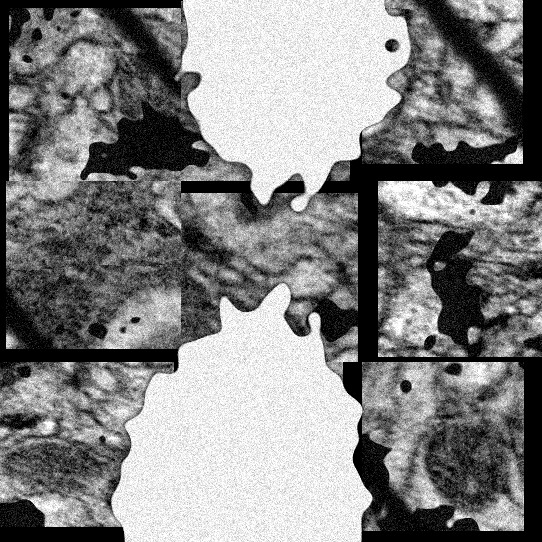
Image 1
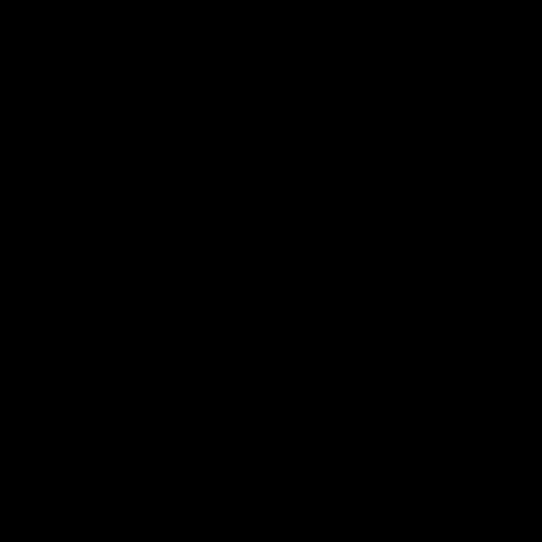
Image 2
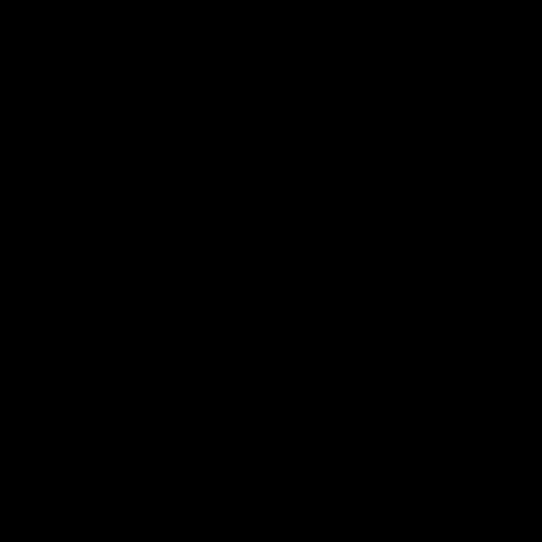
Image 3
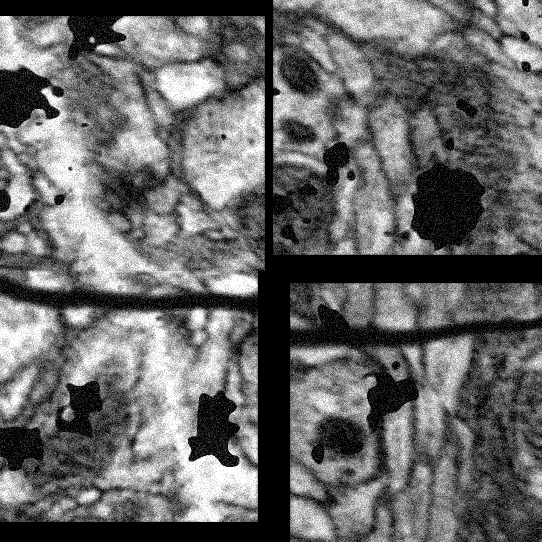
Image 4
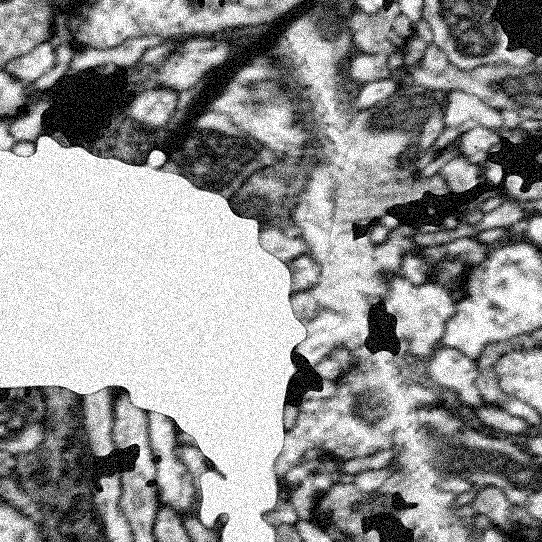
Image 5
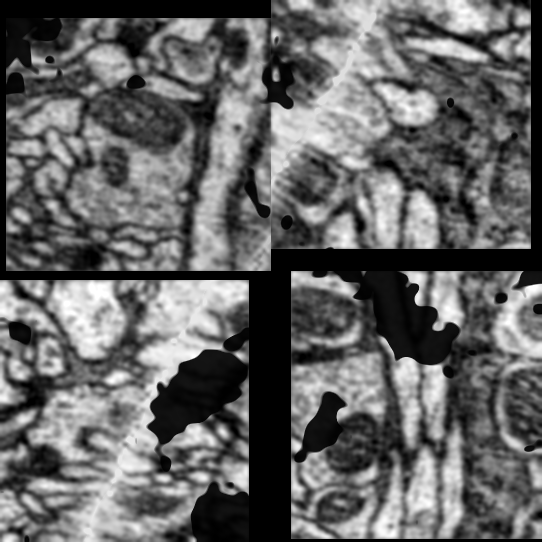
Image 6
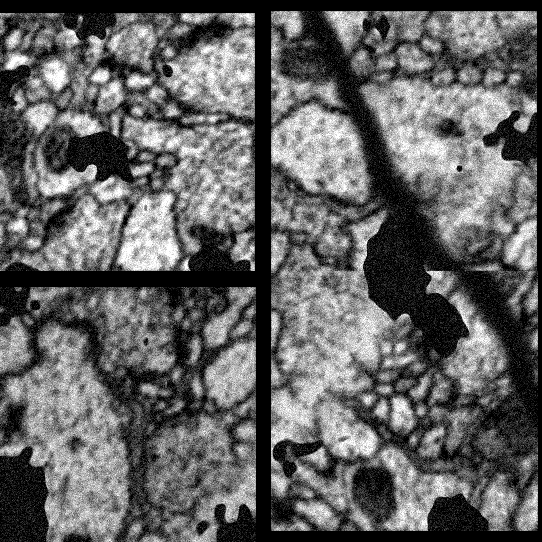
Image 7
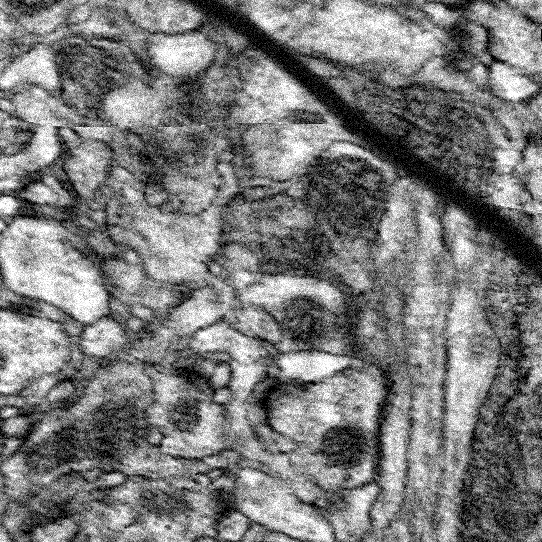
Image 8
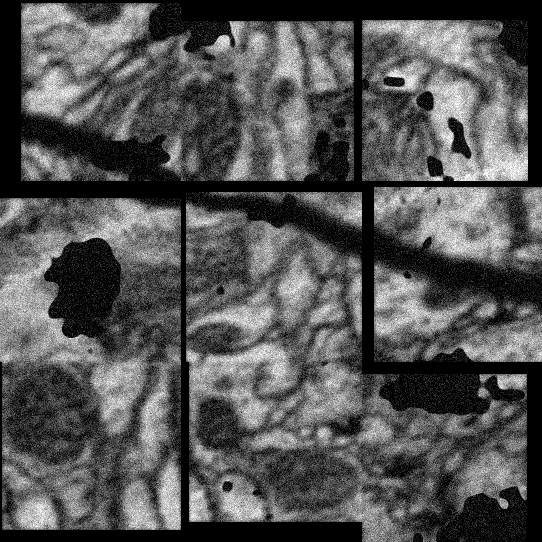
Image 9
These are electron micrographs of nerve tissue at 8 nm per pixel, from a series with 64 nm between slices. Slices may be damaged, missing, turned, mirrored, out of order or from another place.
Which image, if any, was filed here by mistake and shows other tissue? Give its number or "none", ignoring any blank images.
7

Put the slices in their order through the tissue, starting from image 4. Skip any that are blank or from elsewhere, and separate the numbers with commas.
4, 8, 5, 6, 1, 9

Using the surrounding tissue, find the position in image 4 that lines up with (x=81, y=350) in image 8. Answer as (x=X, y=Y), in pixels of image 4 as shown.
(x=61, y=321)

